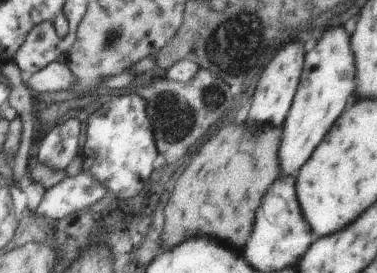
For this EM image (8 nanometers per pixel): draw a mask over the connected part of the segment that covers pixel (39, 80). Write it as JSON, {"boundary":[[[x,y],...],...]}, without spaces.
{"boundary":[[[52,62],[50,66],[46,66],[44,70],[32,74],[32,76],[24,82],[25,85],[39,93],[57,92],[60,90],[71,90],[78,82],[78,78],[70,69],[68,64],[60,64]]]}

